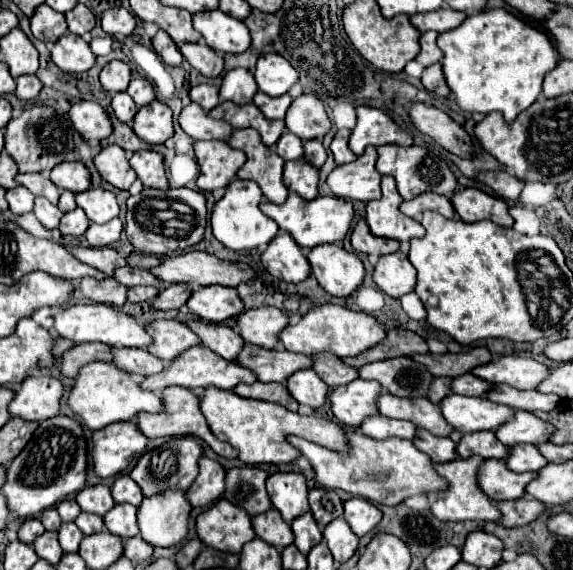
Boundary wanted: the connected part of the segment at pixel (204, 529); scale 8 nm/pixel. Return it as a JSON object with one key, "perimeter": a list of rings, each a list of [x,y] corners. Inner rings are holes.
{"perimeter":[[[224,498],[196,518],[196,532],[206,546],[230,554],[238,554],[246,542],[256,538],[246,510],[232,506]]]}

